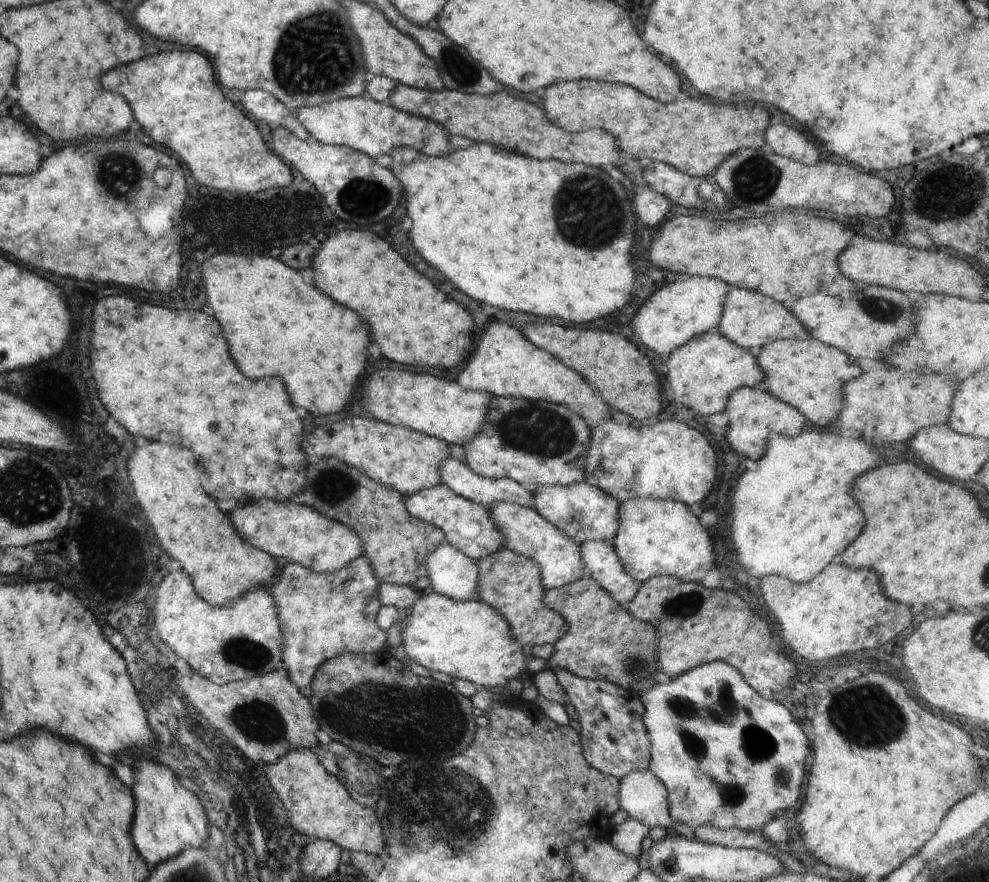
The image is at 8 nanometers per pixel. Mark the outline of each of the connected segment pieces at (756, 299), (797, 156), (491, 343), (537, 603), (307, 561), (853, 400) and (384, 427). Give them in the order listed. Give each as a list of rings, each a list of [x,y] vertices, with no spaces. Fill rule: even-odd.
[[[730,288],[724,308],[722,308],[722,318],[718,324],[718,331],[725,336],[726,339],[742,348],[762,348],[773,340],[780,338],[808,338],[810,334],[802,328],[800,322],[794,320],[794,316],[778,302],[774,302],[768,296],[750,292],[750,290],[742,290],[742,288]]]
[[[772,124],[764,132],[766,146],[770,146],[776,154],[791,158],[803,165],[812,166],[818,162],[818,152],[812,142],[802,136],[798,130],[786,124]]]
[[[500,322],[486,324],[486,330],[480,342],[476,344],[474,354],[458,372],[456,382],[464,390],[484,390],[484,392],[500,394],[500,396],[516,396],[524,400],[545,400],[564,405],[572,412],[576,412],[590,429],[600,426],[604,420],[617,416],[614,412],[610,414],[610,406],[602,400],[602,396],[592,392],[590,384],[586,384],[578,372],[564,366],[550,352],[534,346],[522,332],[518,332],[516,327],[512,328]]]
[[[504,549],[477,560],[476,566],[478,566],[476,600],[494,608],[510,624],[512,636],[520,646],[531,649],[536,645],[554,644],[568,632],[566,620],[544,604],[546,588],[542,586],[542,570],[536,560]]]
[[[254,500],[244,506],[236,506],[230,512],[230,522],[254,548],[272,555],[274,559],[284,558],[288,563],[300,564],[314,572],[327,573],[346,568],[352,560],[364,554],[363,540],[346,524],[330,520],[314,508],[291,501]]]
[[[894,369],[870,370],[844,384],[844,406],[840,412],[840,424],[856,432],[864,440],[896,444],[910,440],[920,428],[944,424],[948,420],[948,408],[958,380],[954,376],[920,376],[914,372],[894,374]]]
[[[374,417],[346,418],[342,424],[336,424],[336,430],[342,438],[332,442],[334,438],[330,438],[326,426],[316,426],[302,440],[302,452],[310,460],[328,457],[342,460],[368,478],[394,488],[404,497],[438,486],[442,482],[438,468],[451,457],[450,445],[446,442],[408,427],[380,422]]]

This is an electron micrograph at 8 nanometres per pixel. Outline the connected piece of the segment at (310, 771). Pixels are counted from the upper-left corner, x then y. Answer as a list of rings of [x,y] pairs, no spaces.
[[[307,748],[290,749],[278,762],[262,766],[272,792],[282,802],[291,826],[300,834],[309,835],[310,839],[330,840],[350,852],[365,852],[372,856],[384,852],[386,840],[375,808],[358,804],[342,783],[324,768],[316,751]]]

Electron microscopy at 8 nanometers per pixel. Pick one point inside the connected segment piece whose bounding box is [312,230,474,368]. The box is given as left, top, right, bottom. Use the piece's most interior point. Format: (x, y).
(409, 319)

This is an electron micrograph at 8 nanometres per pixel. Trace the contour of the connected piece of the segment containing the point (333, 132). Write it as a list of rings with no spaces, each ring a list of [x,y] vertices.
[[[367,94],[356,98],[340,98],[318,106],[302,107],[298,109],[296,116],[312,139],[319,143],[350,147],[367,154],[372,159],[386,154],[391,155],[392,150],[400,147],[410,147],[420,154],[431,157],[442,156],[448,154],[448,150],[452,150],[448,130],[436,124],[434,120],[396,110]]]

